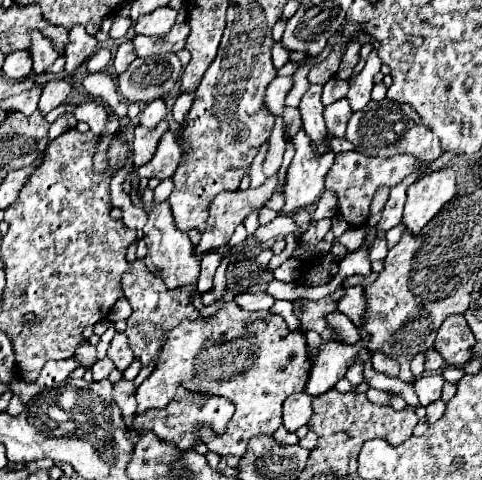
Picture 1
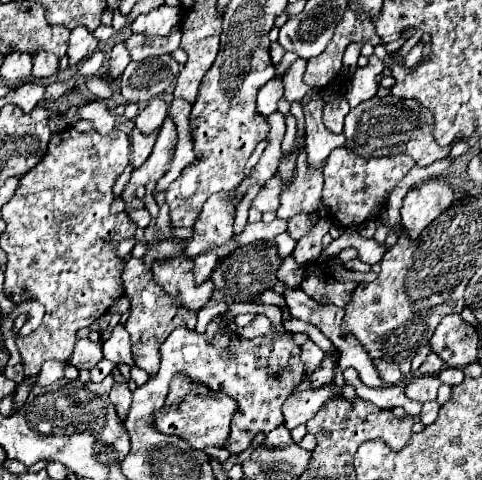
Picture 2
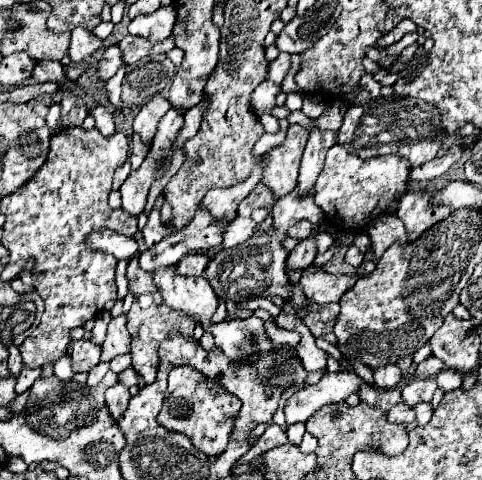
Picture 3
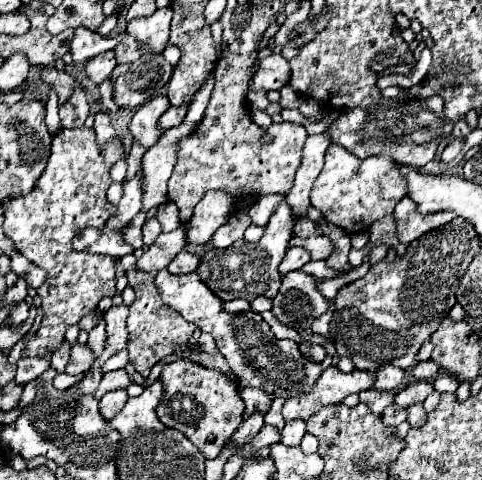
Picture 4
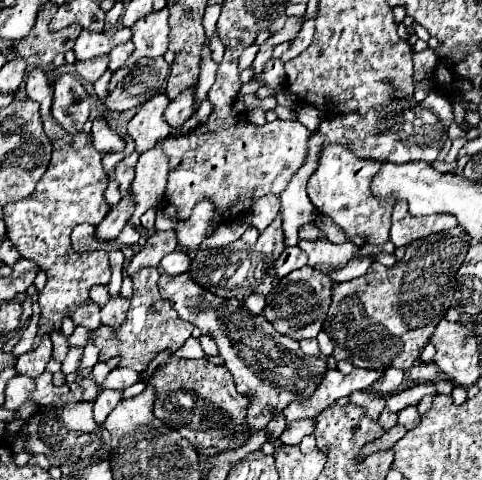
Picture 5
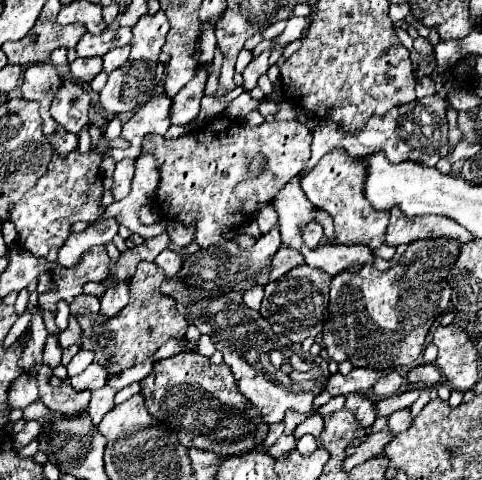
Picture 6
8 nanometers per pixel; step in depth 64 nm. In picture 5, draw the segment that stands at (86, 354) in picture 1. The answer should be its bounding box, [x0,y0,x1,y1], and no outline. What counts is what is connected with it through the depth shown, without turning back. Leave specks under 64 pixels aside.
[62,348,84,374]

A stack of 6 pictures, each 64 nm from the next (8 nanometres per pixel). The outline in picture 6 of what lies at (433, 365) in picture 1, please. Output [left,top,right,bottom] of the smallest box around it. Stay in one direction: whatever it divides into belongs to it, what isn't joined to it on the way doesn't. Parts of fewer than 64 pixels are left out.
[408,364,440,386]

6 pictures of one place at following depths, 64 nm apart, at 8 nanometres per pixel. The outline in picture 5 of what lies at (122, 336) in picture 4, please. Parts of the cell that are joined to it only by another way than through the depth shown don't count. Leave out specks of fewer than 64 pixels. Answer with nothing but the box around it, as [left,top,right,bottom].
[100,296,130,330]

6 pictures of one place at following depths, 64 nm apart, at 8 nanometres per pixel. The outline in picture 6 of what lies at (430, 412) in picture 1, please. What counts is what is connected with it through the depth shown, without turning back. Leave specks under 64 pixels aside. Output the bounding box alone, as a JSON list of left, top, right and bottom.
[388,408,414,432]

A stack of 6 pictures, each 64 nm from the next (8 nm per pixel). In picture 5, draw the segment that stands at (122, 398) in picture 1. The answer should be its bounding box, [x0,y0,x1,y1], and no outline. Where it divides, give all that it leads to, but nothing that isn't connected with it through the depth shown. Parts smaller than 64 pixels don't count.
[94,390,122,424]

